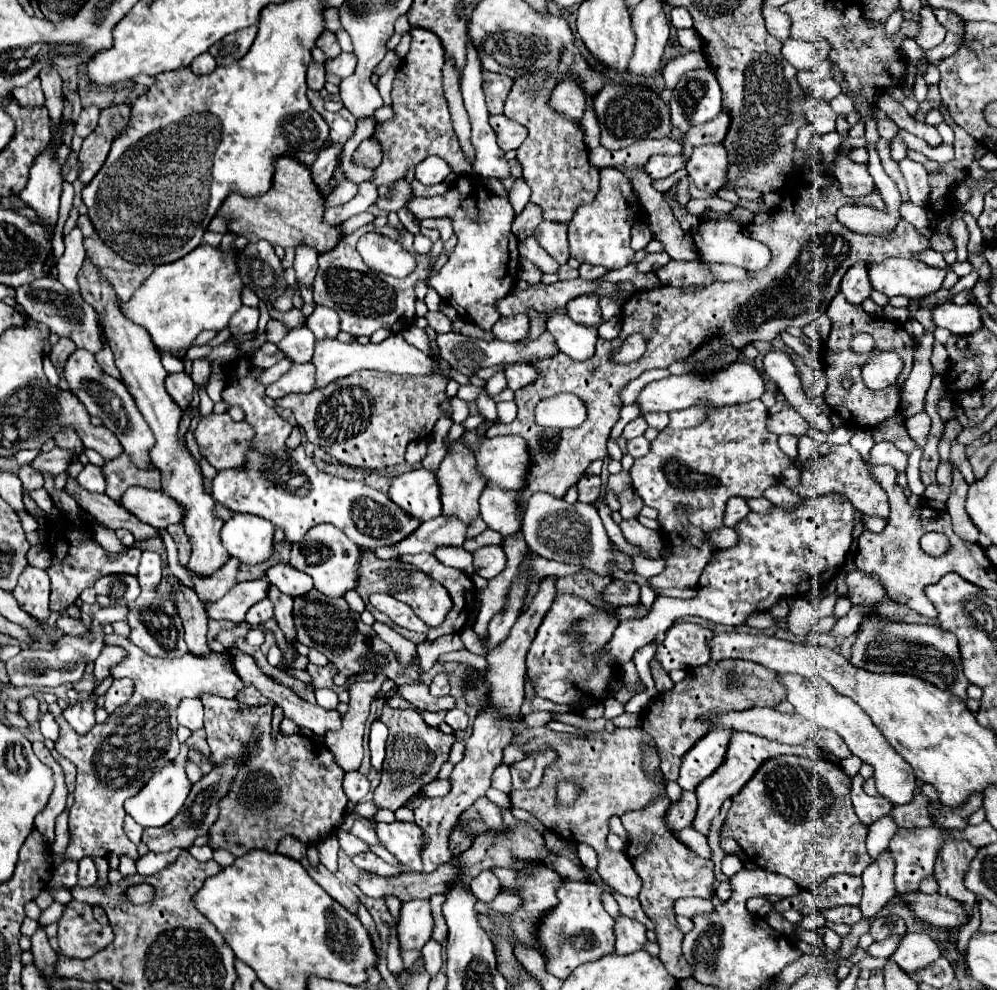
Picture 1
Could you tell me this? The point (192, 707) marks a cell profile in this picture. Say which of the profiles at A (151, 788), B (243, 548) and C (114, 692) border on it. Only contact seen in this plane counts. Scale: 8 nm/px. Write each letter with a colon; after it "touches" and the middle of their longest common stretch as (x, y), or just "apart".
A: apart
B: apart
C: apart

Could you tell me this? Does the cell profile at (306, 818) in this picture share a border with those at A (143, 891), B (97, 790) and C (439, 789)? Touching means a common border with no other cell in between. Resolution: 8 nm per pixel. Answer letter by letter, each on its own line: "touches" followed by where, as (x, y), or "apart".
A: apart
B: touches (216, 695)
C: apart

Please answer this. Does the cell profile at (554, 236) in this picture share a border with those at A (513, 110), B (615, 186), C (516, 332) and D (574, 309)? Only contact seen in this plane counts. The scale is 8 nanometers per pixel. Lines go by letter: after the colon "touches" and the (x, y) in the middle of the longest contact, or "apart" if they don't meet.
A: touches (554, 220)
B: touches (567, 240)
C: apart
D: apart

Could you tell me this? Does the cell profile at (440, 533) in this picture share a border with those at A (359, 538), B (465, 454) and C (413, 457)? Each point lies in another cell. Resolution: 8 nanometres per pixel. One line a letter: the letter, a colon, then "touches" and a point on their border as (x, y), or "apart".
A: touches (404, 537)
B: touches (455, 517)
C: apart

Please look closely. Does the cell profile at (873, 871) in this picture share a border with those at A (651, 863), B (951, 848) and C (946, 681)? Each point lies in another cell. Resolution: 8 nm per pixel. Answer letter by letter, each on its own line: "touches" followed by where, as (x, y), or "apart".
A: apart
B: apart
C: apart

